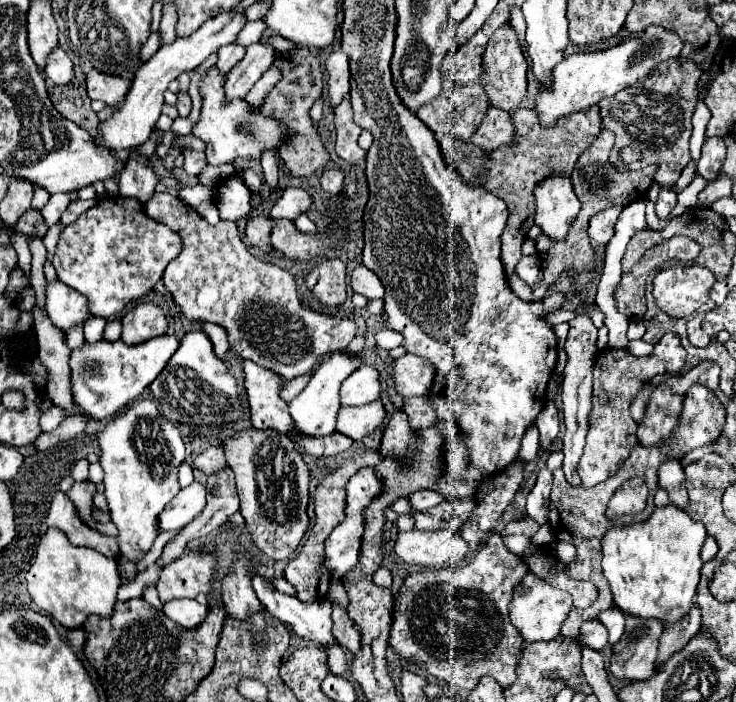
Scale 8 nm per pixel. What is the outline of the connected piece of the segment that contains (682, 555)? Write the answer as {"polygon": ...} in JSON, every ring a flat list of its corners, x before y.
{"polygon":[[672,504,656,508,642,524,612,528,602,538,602,572,610,584,614,604,624,614,658,618,664,626,682,620,694,606,704,538,706,530,702,524,694,522,684,510]]}

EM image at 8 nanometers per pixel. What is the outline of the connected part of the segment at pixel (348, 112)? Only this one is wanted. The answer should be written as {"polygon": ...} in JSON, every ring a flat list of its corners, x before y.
{"polygon":[[346,98,338,108,336,108,336,152,342,160,346,160,348,164,358,164,364,160,366,152,358,146,358,136,360,136,360,128,354,124,352,120,352,106,350,100]]}

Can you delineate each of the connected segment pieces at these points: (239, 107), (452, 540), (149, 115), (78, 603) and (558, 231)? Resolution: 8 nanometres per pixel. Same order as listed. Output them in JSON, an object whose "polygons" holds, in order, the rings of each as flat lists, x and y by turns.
{"polygons":[[[210,68,206,72,206,76,200,82,200,94,204,98,202,114,200,122,192,128,192,134,206,144,206,162,212,166,234,162,236,158,260,158,262,150,278,148,282,138,286,136,286,130,282,130,282,126,276,120,264,118,260,110,252,110,244,100,226,102,224,80,226,76,220,74,216,68]],[[408,530,396,540,396,554,410,566,446,568,466,558,468,546,456,530]],[[232,10,220,12,218,16,210,18,194,34,190,34,186,38,176,38,168,46,160,46,160,50,146,64,142,64,138,68,138,72,136,72,136,76,132,80,132,86,130,86,130,94,126,94,120,110,114,112,108,120,98,124,102,146,108,146,108,150,118,152,122,148,134,148,134,146,144,144,150,138,152,126,156,124,156,120,160,116,160,108,164,104,162,94,168,88,170,80,178,78,182,72,194,72,194,68,198,64,202,64,210,54,218,52,220,46,232,44,236,40,238,32,244,28,244,24,246,24,244,14,236,14]],[[48,528,42,536,26,580,34,604,64,628,80,628,90,614,110,616,116,604,116,590,122,584,116,560,106,558,94,548,70,544,66,534,58,528]],[[552,176,542,180,536,190,536,216,534,224,546,234,550,240,558,242,566,238,572,220,580,212,580,202,572,192,570,178]]]}

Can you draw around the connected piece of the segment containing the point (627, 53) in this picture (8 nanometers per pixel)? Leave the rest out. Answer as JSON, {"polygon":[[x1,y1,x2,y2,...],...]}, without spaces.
{"polygon":[[650,26,640,36,626,40,610,50,572,54,572,56,564,58,558,66,554,66,550,84,548,86,540,84,540,88,538,88,538,96,536,96,536,104,534,104,538,122,542,122,542,126,550,128,550,126,558,124,560,118,568,118,570,114,574,114,578,110,590,108,600,98,612,96,618,90,624,90,630,84,634,84,636,80,648,78,650,70,658,62,678,56,680,50,682,50,682,40,678,38,678,34,658,28,658,26]]}

